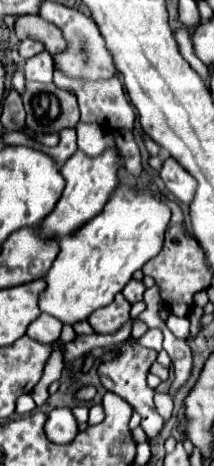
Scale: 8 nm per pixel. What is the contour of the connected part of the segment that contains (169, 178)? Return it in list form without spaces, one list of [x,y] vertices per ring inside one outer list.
[[[166,158],[162,168],[160,168],[160,178],[166,184],[166,188],[182,202],[188,204],[194,198],[194,190],[196,190],[196,180],[194,176],[184,170],[174,158]]]

